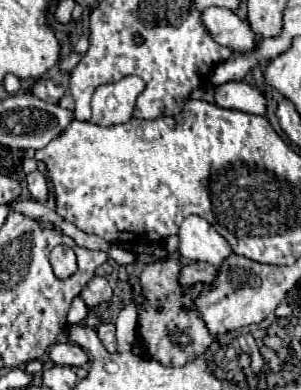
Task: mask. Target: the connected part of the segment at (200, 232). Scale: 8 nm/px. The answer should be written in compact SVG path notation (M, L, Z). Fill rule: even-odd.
M187 216L179 228L179 252L187 260L203 260L213 266L219 266L231 254L231 248L229 248L229 242L205 218Z

